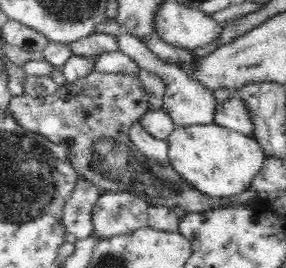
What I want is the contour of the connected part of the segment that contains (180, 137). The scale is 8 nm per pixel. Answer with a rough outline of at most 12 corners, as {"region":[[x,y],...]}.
{"region":[[215,123],[177,127],[173,169],[209,197],[251,189],[267,157]]}

